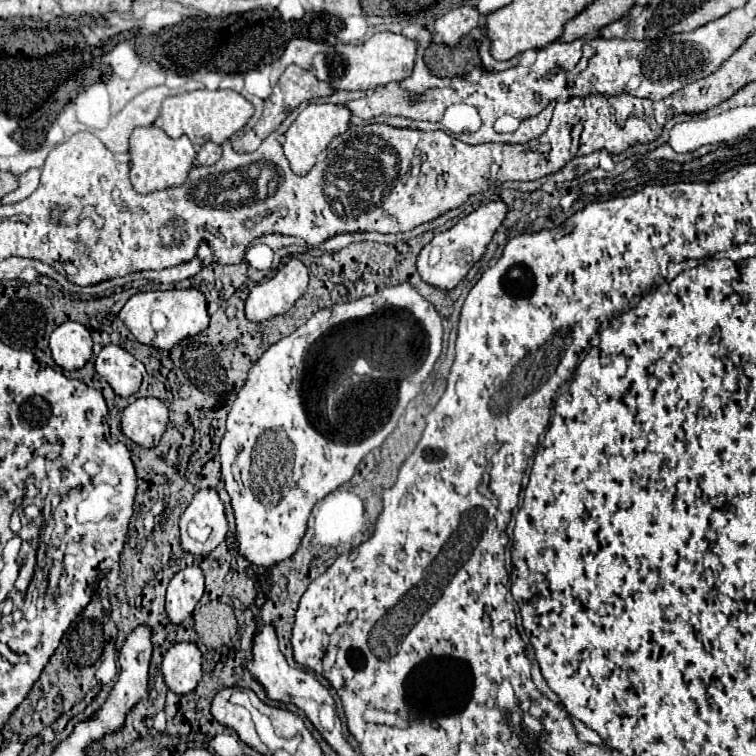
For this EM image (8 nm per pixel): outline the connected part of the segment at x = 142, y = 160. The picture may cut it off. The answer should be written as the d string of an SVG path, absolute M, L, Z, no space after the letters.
M146 126L146 128L136 128L130 136L130 178L132 178L132 186L138 194L150 194L156 190L164 190L164 188L174 188L174 186L182 186L188 178L188 172L194 168L196 164L196 150L192 146L192 142L184 136L180 138L170 138L164 130L156 128L156 126Z

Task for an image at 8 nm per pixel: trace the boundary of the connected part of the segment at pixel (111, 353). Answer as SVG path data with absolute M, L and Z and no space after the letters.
M108 344L96 356L96 372L110 384L114 394L130 398L142 384L144 364L120 346Z

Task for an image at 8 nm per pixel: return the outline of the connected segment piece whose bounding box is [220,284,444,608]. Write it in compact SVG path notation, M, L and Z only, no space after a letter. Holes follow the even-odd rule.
M398 284L398 286L390 286L390 288L384 288L380 290L378 294L374 296L364 296L360 300L354 300L354 302L346 302L346 304L336 304L334 308L324 308L324 310L318 310L306 324L302 324L298 330L294 330L290 336L284 336L280 342L272 344L264 354L262 358L252 366L250 374L248 374L248 380L246 384L240 388L238 392L238 398L228 414L228 432L226 436L222 438L220 442L220 460L222 460L222 482L224 482L224 488L230 496L230 502L232 502L232 508L234 508L234 518L236 518L236 542L238 542L238 554L244 556L248 560L248 570L246 574L258 582L258 588L256 588L256 598L254 598L254 606L260 608L264 606L266 602L266 594L262 592L262 588L268 588L270 586L270 570L290 558L298 546L300 546L300 540L304 538L306 534L306 528L308 528L308 518L310 518L310 512L314 508L314 504L318 500L322 500L324 496L328 496L330 492L334 492L340 484L348 482L352 476L354 476L354 470L356 466L362 462L362 458L372 452L374 448L380 448L382 442L386 440L386 436L396 428L398 424L398 418L402 416L406 404L420 392L420 386L422 382L430 376L432 368L434 368L434 362L438 360L440 352L442 352L442 318L438 316L436 308L424 300L416 290L414 286L410 284ZM358 360L366 360L368 362L368 372L366 374L358 374L354 370L354 364Z

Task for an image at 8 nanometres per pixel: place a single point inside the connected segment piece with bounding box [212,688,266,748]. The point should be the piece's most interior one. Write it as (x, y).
(235, 717)

